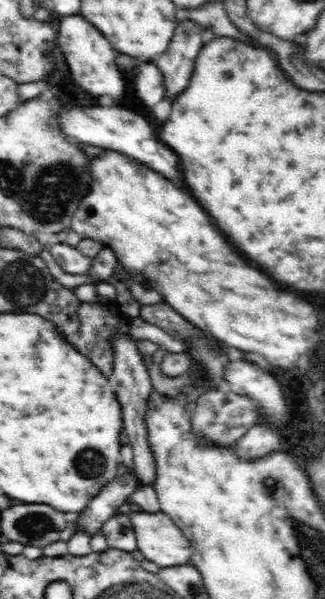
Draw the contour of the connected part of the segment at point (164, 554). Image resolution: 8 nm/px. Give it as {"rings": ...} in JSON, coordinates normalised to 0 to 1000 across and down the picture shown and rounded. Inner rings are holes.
{"rings":[[[431,853],[397,861],[418,888],[422,917],[449,933],[492,947],[585,938],[588,905],[514,860]]]}

